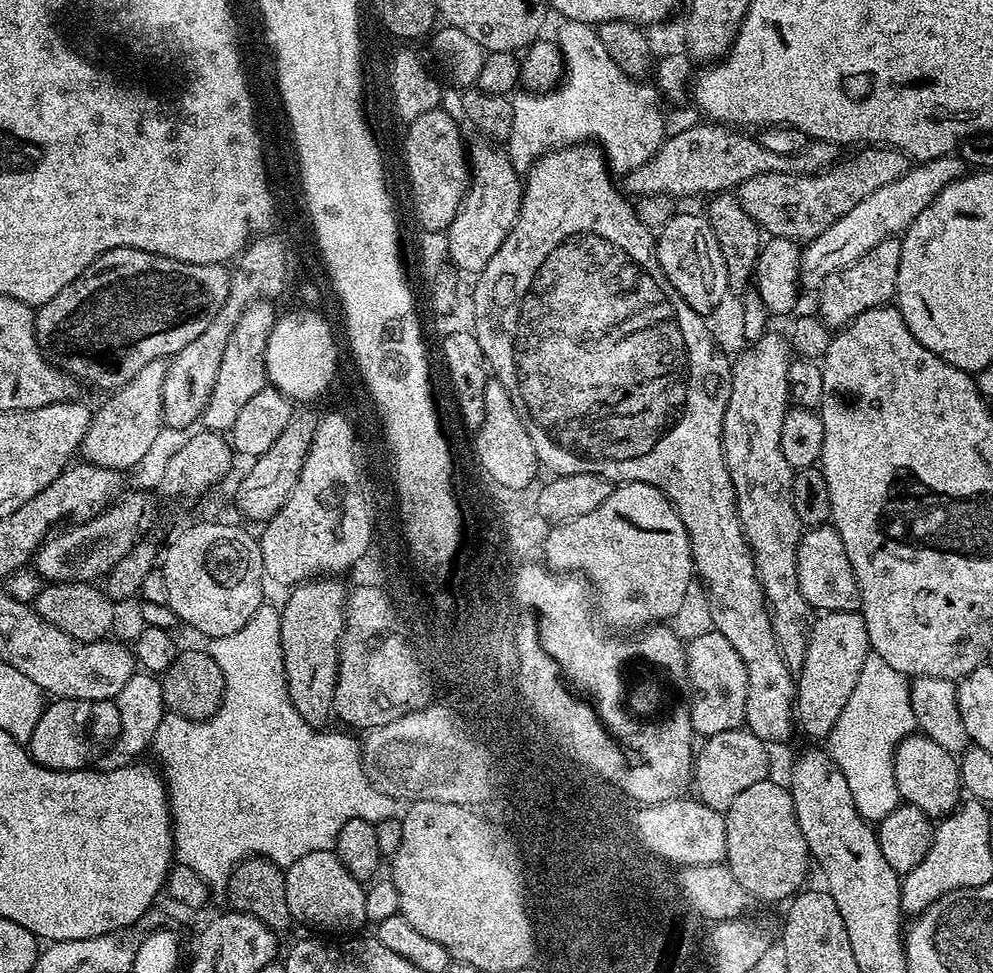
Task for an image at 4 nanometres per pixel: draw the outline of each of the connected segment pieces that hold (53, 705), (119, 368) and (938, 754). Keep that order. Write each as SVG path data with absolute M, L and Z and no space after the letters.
M53 699L45 707L38 718L38 726L34 726L32 739L27 741L26 747L44 768L53 768L59 772L76 772L79 768L91 768L107 754L111 748L117 747L122 718L118 716L118 706L115 700L61 700Z
M115 248L100 255L70 286L62 286L36 312L36 341L55 368L92 388L115 390L126 386L146 362L167 361L182 346L190 346L210 318L222 310L230 272L224 264L191 264L137 248Z
M913 734L896 747L894 778L903 803L918 806L929 818L943 818L961 803L960 766L957 757L942 750L929 736Z

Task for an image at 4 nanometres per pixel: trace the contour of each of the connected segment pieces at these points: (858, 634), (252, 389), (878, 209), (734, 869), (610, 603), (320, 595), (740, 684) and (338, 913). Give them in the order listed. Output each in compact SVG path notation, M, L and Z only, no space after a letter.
M825 612L811 621L804 665L798 669L794 724L808 736L826 738L838 722L838 714L850 702L858 674L862 674L862 662L870 655L868 631L863 615L854 612Z
M257 300L242 314L238 326L234 326L234 334L230 334L230 342L226 342L226 354L222 354L216 385L214 390L210 390L210 402L202 417L203 427L207 431L227 433L234 426L234 418L238 418L242 406L246 406L246 401L266 387L264 355L271 328L278 319L278 312L272 306L269 301Z
M949 154L939 156L936 160L926 160L909 167L909 170L902 178L890 182L887 186L882 186L882 190L874 190L874 194L866 194L854 210L849 210L847 214L842 214L830 230L822 230L818 238L807 241L806 247L800 253L800 286L801 289L819 289L830 274L858 262L862 254L874 250L878 242L891 240L899 237L950 186L965 175L966 165L959 155Z
M769 778L762 782L754 782L754 786L742 790L730 806L723 813L726 828L726 852L724 860L728 865L730 874L738 880L738 886L746 890L753 901L756 900L784 900L796 895L805 887L804 879L808 876L810 857L806 838L798 826L798 818L794 810L791 791L780 784L775 784L775 779Z
M642 482L613 487L610 498L606 498L602 506L590 510L590 514L549 527L542 560L554 572L583 576L594 589L595 595L596 592L600 595L600 612L612 630L643 630L668 622L671 616L683 610L692 580L694 584L690 538L682 526L682 520L678 518L676 507L668 501L666 494L662 494L662 490Z
M317 578L295 585L286 604L281 607L280 641L282 642L284 676L287 678L288 696L298 714L312 728L320 730L333 717L334 694L340 668L340 647L344 639L347 589L334 578Z
M715 630L700 632L692 641L687 641L688 684L690 691L690 707L692 709L692 731L701 732L706 737L729 732L744 724L746 714L746 666L730 646L726 638Z
M335 851L309 852L285 869L286 902L297 922L304 922L318 928L350 930L367 921L365 885L356 880Z

